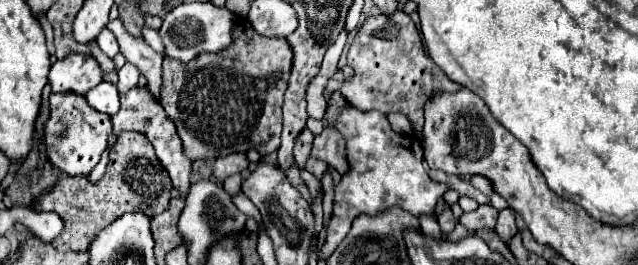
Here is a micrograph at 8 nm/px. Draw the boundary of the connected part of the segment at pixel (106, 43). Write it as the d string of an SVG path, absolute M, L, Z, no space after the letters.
M104 28L104 30L100 32L100 36L96 38L96 44L102 48L102 52L104 52L108 58L114 58L114 56L118 54L118 42L116 42L114 34L112 34L108 28Z

